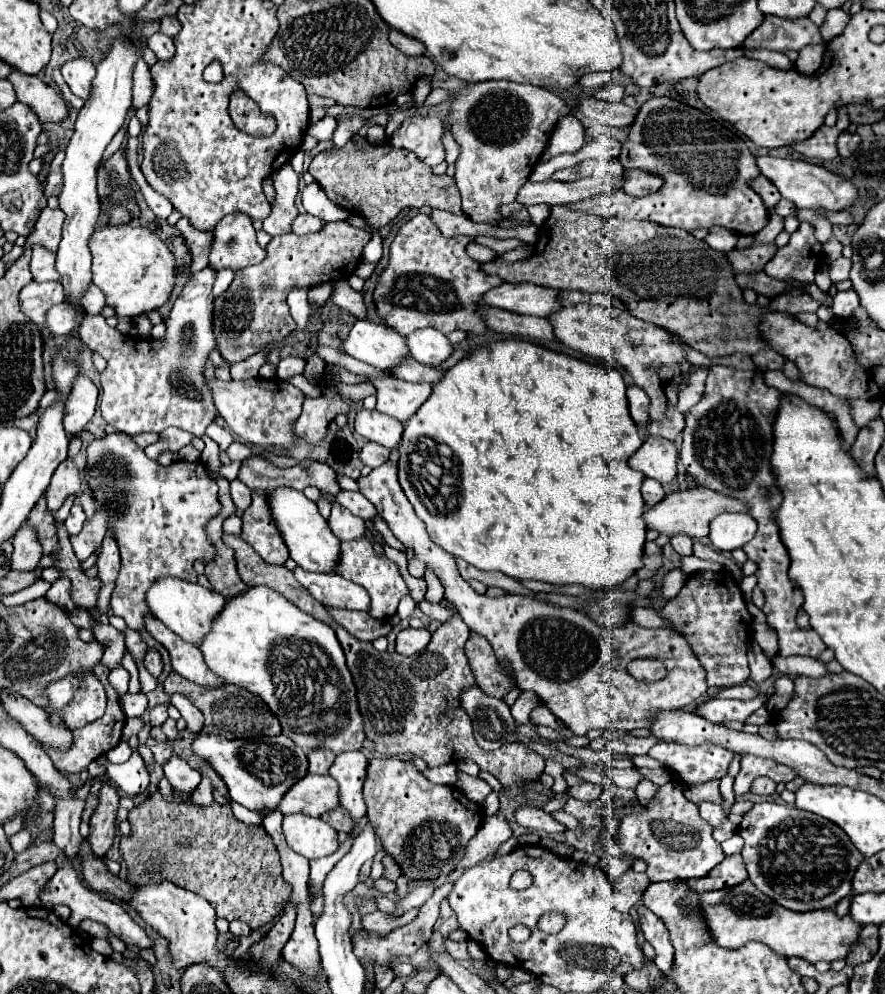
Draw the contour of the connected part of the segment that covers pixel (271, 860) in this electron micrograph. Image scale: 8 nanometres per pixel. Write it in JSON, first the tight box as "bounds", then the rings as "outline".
{"bounds":[120,790,290,930],"outline":[[[158,790],[152,792],[142,804],[134,806],[128,814],[132,832],[122,838],[120,852],[128,866],[128,882],[132,886],[152,886],[158,882],[174,882],[180,888],[204,896],[218,918],[242,920],[252,930],[268,924],[282,914],[288,898],[290,884],[282,878],[282,868],[278,860],[278,850],[262,826],[248,826],[234,818],[230,804],[196,806],[190,800],[192,794],[176,794],[176,800],[166,800]]]}

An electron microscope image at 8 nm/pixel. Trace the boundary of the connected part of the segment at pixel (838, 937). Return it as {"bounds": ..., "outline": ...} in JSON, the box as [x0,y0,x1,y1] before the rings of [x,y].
{"bounds":[700,880,862,964],"outline":[[[750,880],[734,888],[704,892],[700,894],[700,898],[708,930],[714,942],[724,948],[742,948],[746,942],[756,940],[770,946],[784,958],[800,956],[812,964],[818,960],[832,962],[850,954],[850,946],[858,942],[858,934],[862,930],[862,926],[858,926],[848,914],[840,918],[834,910],[786,910],[784,906],[778,906],[774,900],[762,894]]]}

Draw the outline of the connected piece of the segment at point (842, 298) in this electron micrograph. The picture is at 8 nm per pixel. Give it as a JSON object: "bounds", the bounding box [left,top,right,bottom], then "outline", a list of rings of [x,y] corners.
{"bounds":[832,292,857,318],"outline":[[[838,292],[833,299],[832,311],[838,318],[848,318],[848,300],[857,300],[854,294],[842,294]]]}

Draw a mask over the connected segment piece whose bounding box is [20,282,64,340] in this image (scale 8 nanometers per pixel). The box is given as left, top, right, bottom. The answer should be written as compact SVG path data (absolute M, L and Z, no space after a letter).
M30 282L20 292L20 308L38 326L44 340L52 336L50 330L46 330L46 310L60 302L64 302L64 290L60 282Z

